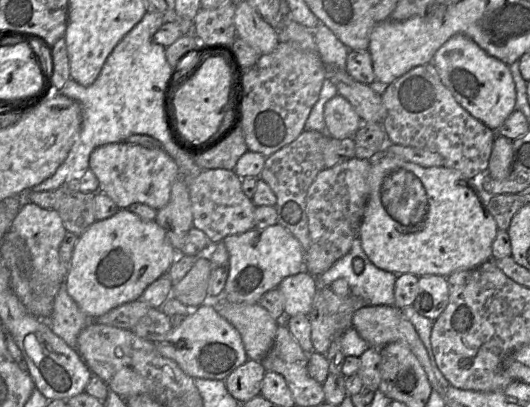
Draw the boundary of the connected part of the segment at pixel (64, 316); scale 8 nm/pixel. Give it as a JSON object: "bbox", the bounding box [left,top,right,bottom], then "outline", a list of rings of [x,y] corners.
{"bbox":[49,279,95,349],"outline":[[[64,279],[54,300],[49,326],[57,336],[76,349],[78,335],[90,322],[95,321],[82,312],[69,296]]]}

